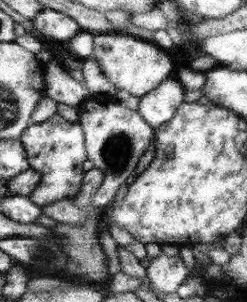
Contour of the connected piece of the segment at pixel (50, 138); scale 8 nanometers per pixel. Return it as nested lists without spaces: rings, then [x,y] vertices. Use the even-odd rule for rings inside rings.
[[[54,114],[39,124],[28,126],[26,133],[19,138],[27,153],[30,167],[39,171],[42,181],[36,186],[29,198],[42,207],[43,205],[58,202],[61,199],[72,199],[82,189],[83,175],[82,163],[86,161],[85,135],[78,122],[66,121],[60,114]]]

